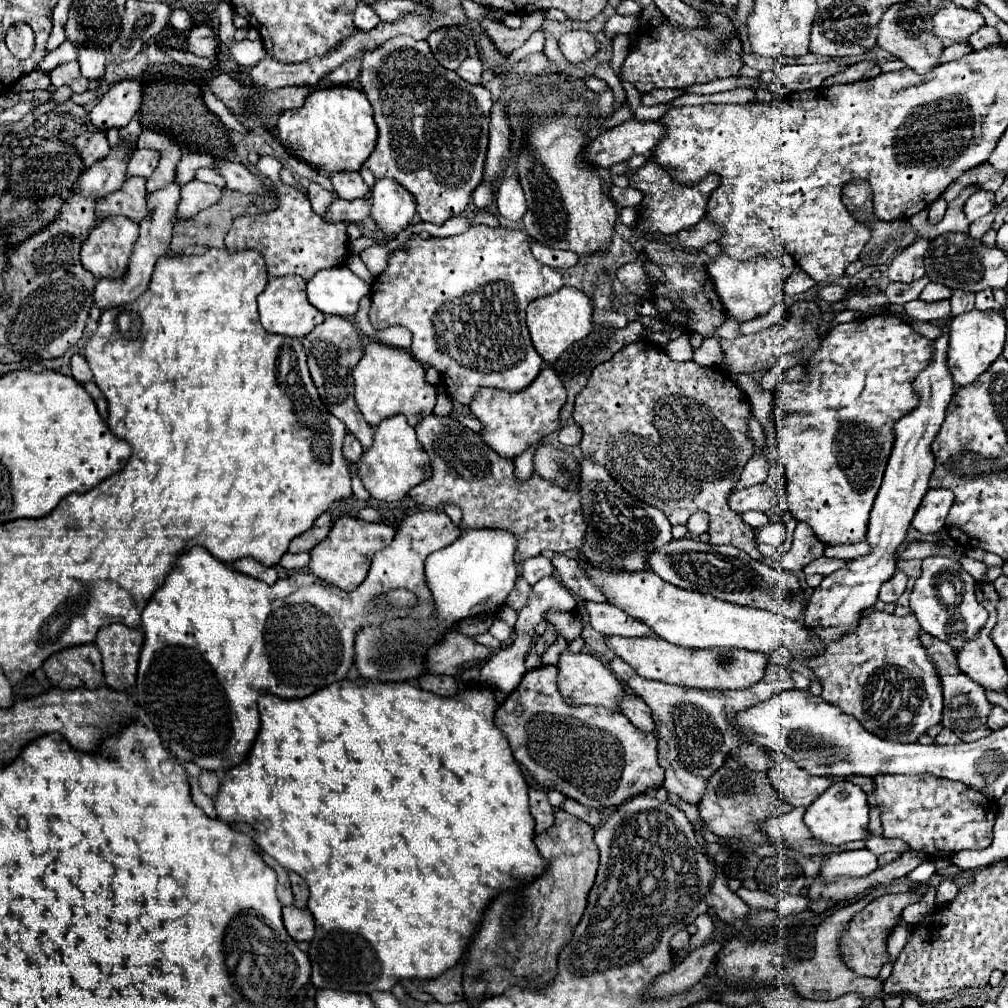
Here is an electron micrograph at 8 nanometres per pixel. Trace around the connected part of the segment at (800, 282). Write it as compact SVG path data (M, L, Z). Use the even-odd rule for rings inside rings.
M797 268L791 278L787 280L787 294L801 294L807 292L809 288L813 288L817 282L813 278L809 278L801 268Z

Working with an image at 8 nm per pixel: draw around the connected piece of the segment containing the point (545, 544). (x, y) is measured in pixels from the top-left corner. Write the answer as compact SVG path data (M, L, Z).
M431 414L417 424L415 430L417 440L423 444L433 466L433 478L425 480L425 484L417 484L409 492L417 504L425 508L439 508L443 504L459 506L463 514L459 524L461 530L499 528L515 534L515 564L521 564L531 556L539 556L545 550L563 554L583 546L587 524L579 494L575 492L575 482L571 490L563 490L533 474L527 482L519 484L513 476L513 460L505 460L495 452L489 452L479 434L449 416L441 418Z

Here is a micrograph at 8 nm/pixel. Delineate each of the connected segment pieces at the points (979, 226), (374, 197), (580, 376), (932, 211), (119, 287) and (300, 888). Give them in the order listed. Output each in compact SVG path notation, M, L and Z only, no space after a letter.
M998 205L993 212L987 214L987 216L983 216L983 218L979 218L979 220L975 220L973 224L971 224L971 228L969 228L969 234L971 234L971 238L975 238L975 240L979 240L989 228L991 228L991 222L994 221L996 214L1001 209L1001 205Z
M377 180L371 192L371 218L377 228L393 238L403 232L415 216L415 198L395 180Z
M629 322L625 328L597 328L597 330L593 330L589 336L585 336L583 340L575 342L569 350L565 350L565 352L557 358L557 362L553 364L553 368L555 368L557 376L563 380L565 390L567 390L567 404L565 404L563 410L561 410L561 420L563 420L563 422L567 422L567 420L571 418L575 398L577 398L577 394L585 388L585 384L587 384L589 374L593 372L593 368L595 368L597 364L601 364L601 362L611 360L613 354L619 352L619 348L623 348L623 346L627 346L627 344L639 340L641 334L645 336L645 328L643 328L641 322Z
M937 198L931 206L929 206L929 222L931 224L937 224L943 220L945 216L945 208L947 208L947 202L943 198Z
M171 182L165 188L147 196L149 216L139 224L141 234L139 234L139 240L135 242L135 248L133 248L133 254L131 254L127 278L123 278L123 280L97 280L93 298L95 298L95 306L99 310L109 310L109 308L115 308L115 306L129 304L129 302L137 300L147 290L149 280L151 280L151 272L153 272L157 260L169 252L171 230L173 230L173 224L175 224L177 204L179 204L179 186L175 182Z
M289 872L289 880L291 880L291 886L293 886L293 894L295 894L295 906L297 908L307 908L309 888L307 888L305 880L299 878L295 872Z

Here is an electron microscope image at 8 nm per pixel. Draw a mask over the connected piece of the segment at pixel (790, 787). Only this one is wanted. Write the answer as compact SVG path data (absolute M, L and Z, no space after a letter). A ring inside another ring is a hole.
M771 754L773 766L767 770L775 790L779 792L781 800L785 800L791 806L809 806L819 794L823 794L833 780L823 780L819 776L811 776L807 772L801 772L791 764L791 760L783 754Z

